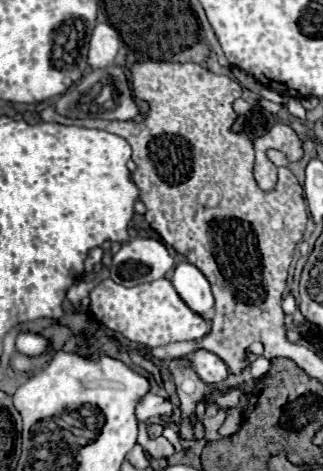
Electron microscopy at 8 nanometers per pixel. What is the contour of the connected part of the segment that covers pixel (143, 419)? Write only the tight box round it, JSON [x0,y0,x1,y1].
[136,393,172,435]

